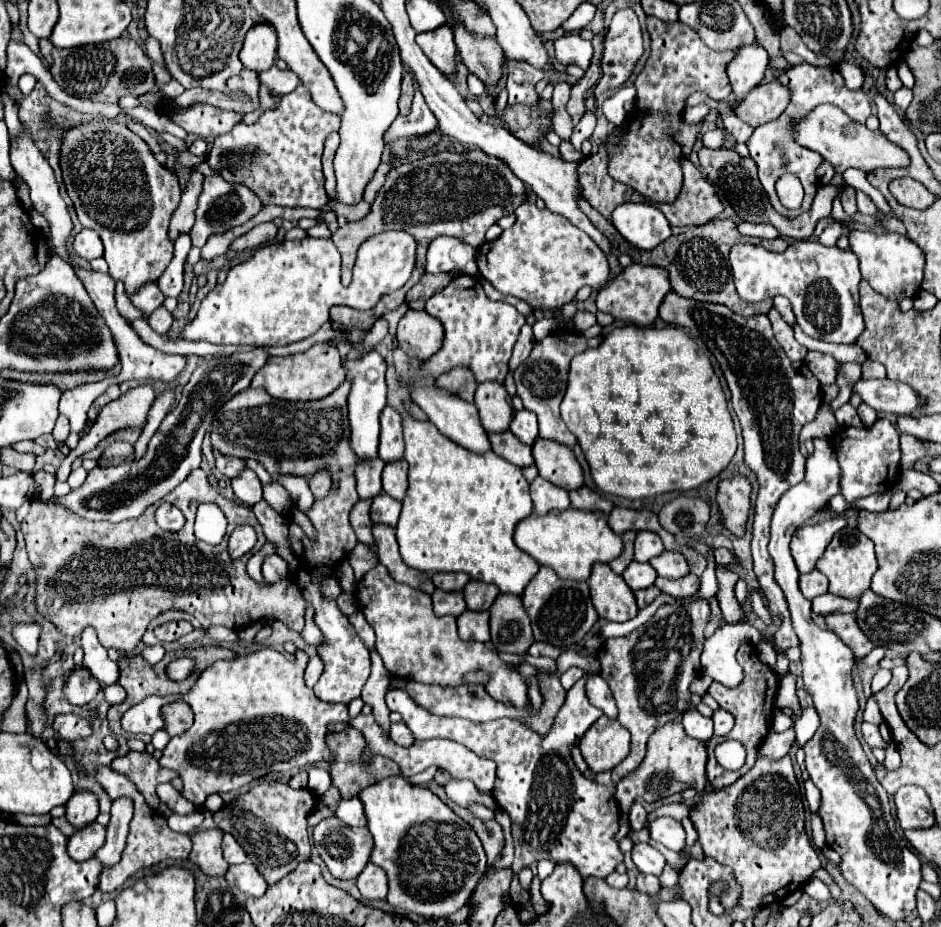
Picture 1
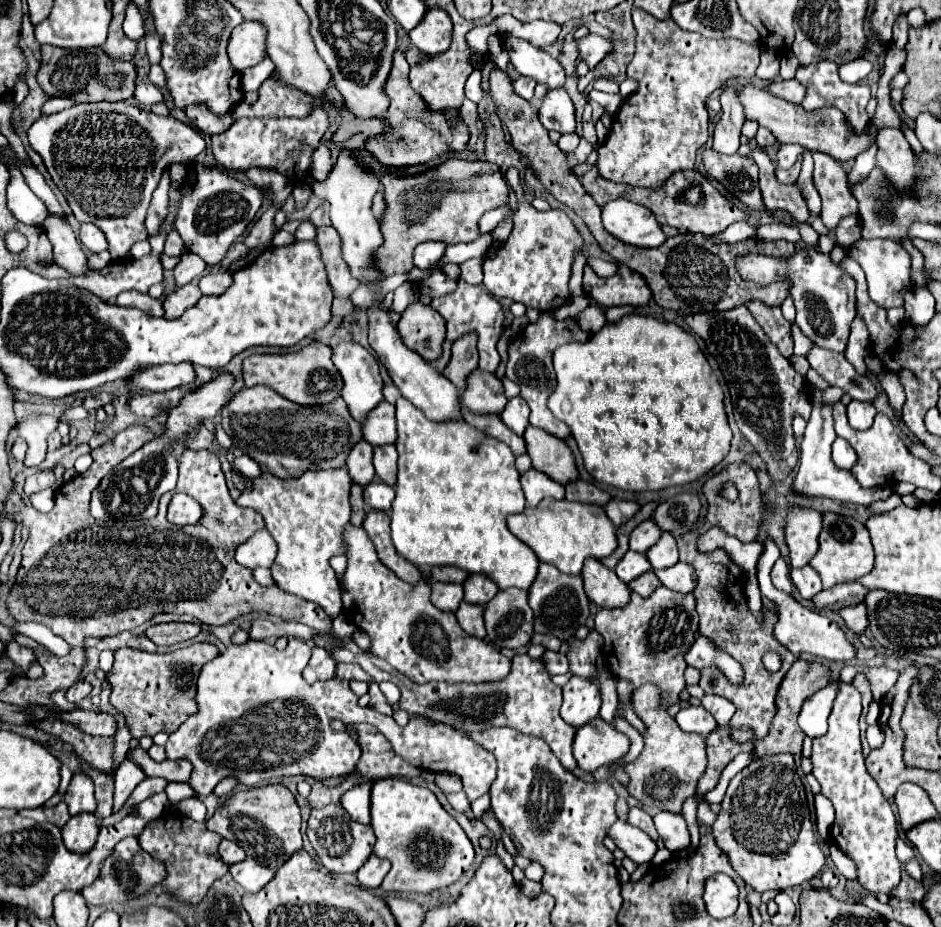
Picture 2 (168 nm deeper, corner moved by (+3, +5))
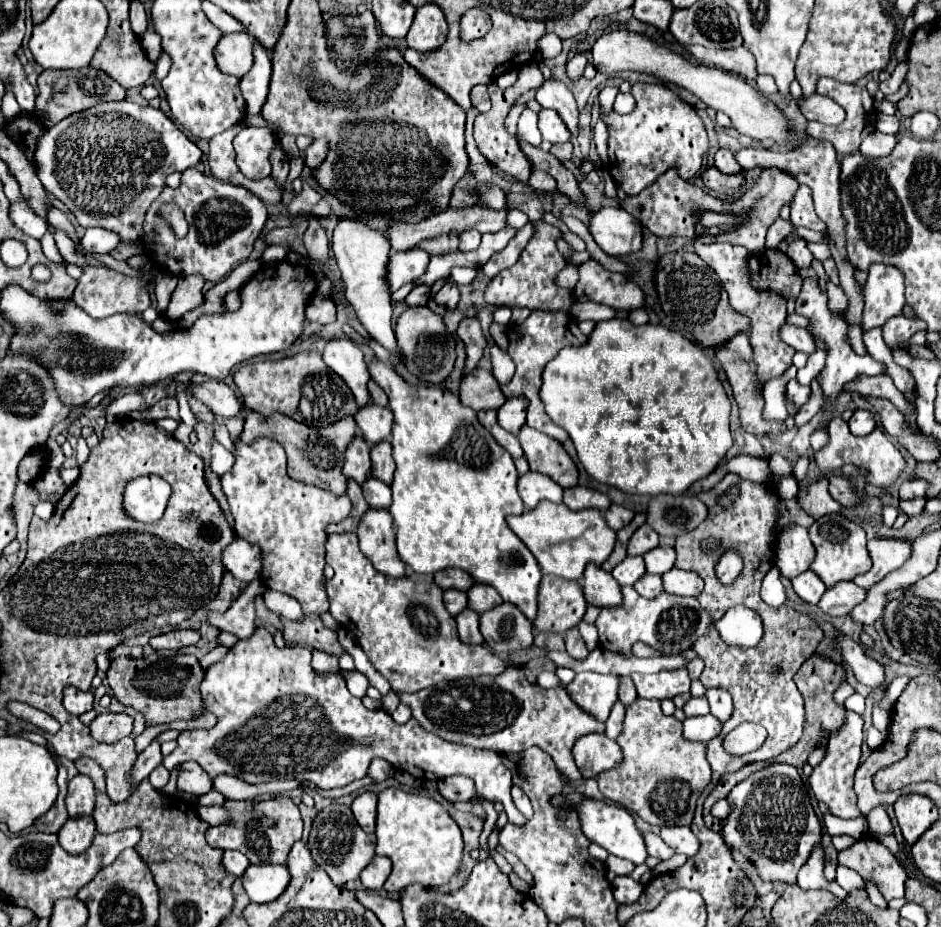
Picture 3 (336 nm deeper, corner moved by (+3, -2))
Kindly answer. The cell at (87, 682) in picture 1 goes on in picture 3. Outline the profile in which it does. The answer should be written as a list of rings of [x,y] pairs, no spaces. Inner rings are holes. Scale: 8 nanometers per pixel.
[[[64,687],[64,707],[72,715],[82,715],[92,709],[94,695],[90,691],[80,691],[76,687]]]

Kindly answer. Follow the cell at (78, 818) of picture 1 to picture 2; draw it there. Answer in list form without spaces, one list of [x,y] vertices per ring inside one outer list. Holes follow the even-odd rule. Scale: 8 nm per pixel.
[[[74,774],[64,796],[70,814],[80,812],[96,812],[96,798],[94,798],[94,782],[84,774]]]

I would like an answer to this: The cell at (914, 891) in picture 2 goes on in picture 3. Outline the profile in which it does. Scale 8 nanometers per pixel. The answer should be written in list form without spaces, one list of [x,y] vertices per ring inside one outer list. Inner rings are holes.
[[[856,841],[852,847],[838,853],[838,863],[858,871],[864,879],[872,879],[886,901],[904,897],[904,883],[908,879],[908,873],[898,865],[890,849],[886,849],[878,841]]]

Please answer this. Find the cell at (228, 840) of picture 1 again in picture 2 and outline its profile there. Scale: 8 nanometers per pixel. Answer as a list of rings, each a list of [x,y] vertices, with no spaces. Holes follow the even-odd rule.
[[[222,840],[218,852],[220,852],[220,858],[226,864],[236,864],[236,862],[240,862],[240,860],[246,858],[246,852],[236,842],[230,842],[230,840]]]

